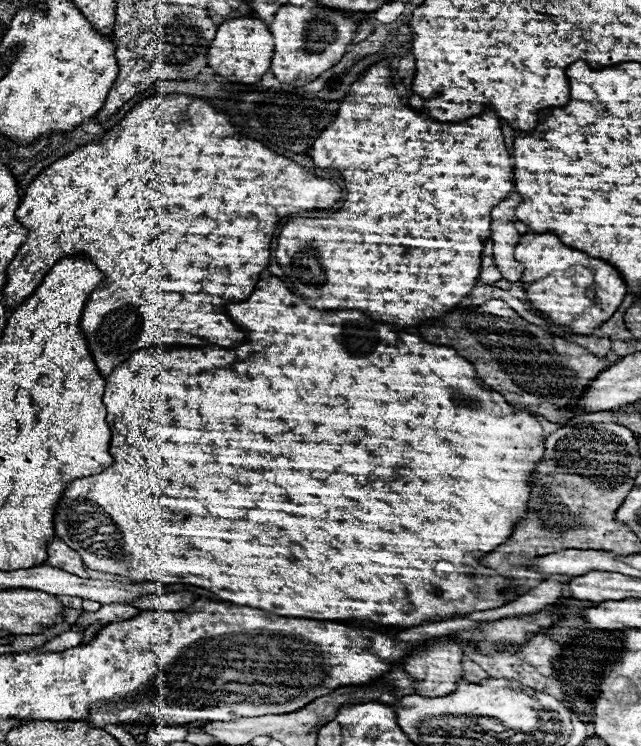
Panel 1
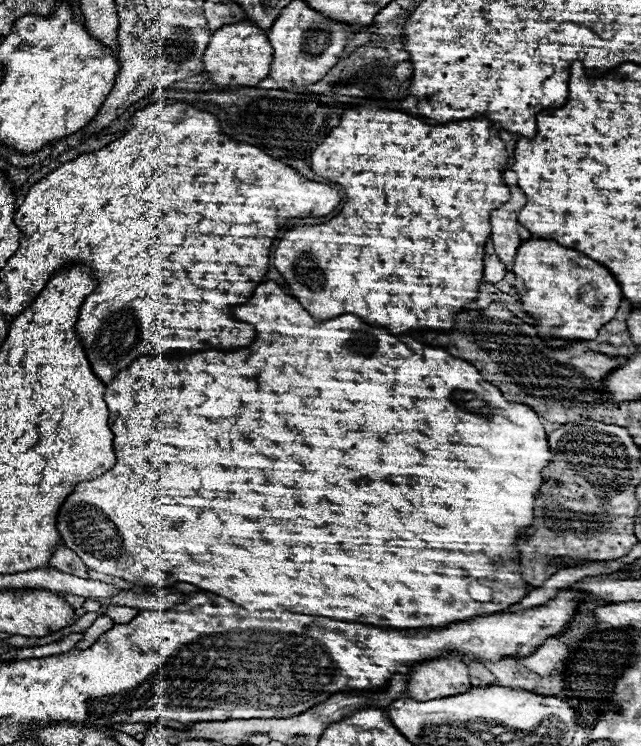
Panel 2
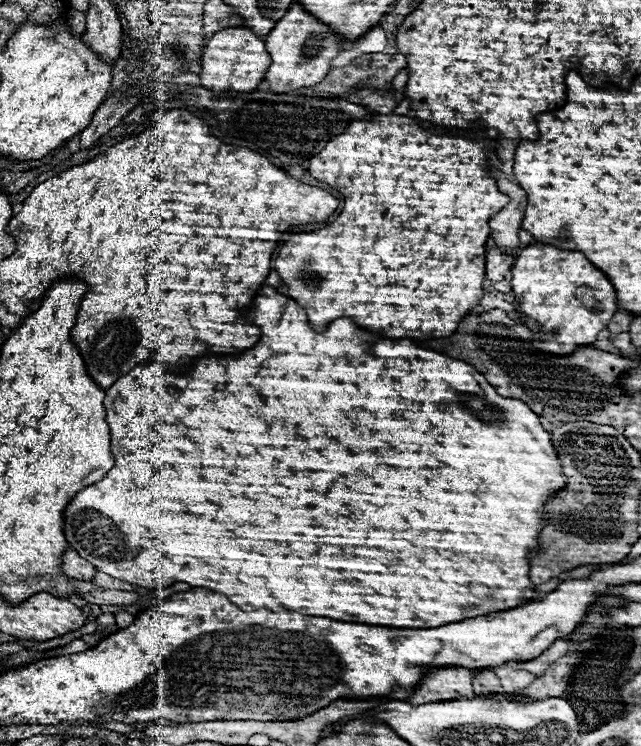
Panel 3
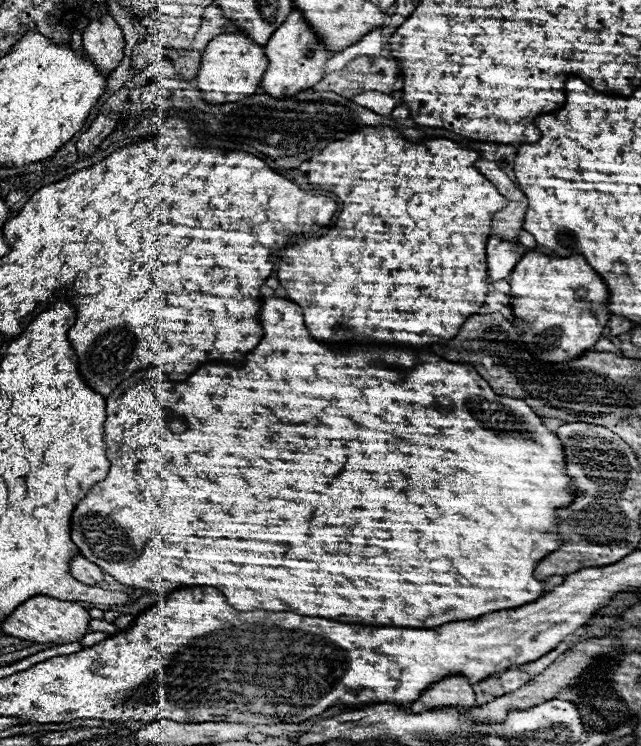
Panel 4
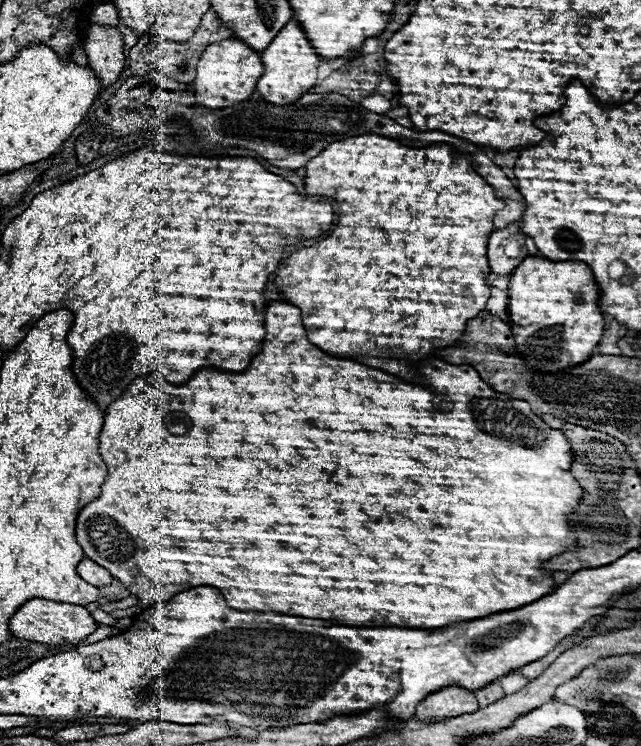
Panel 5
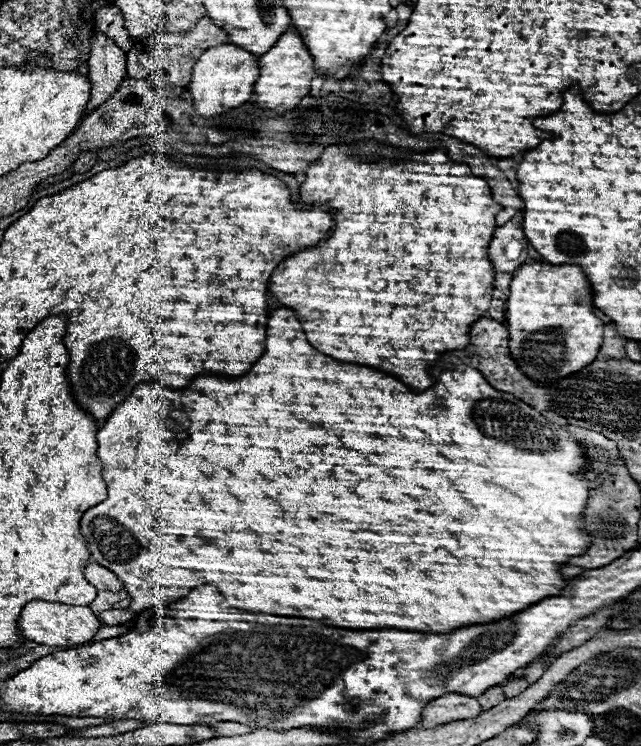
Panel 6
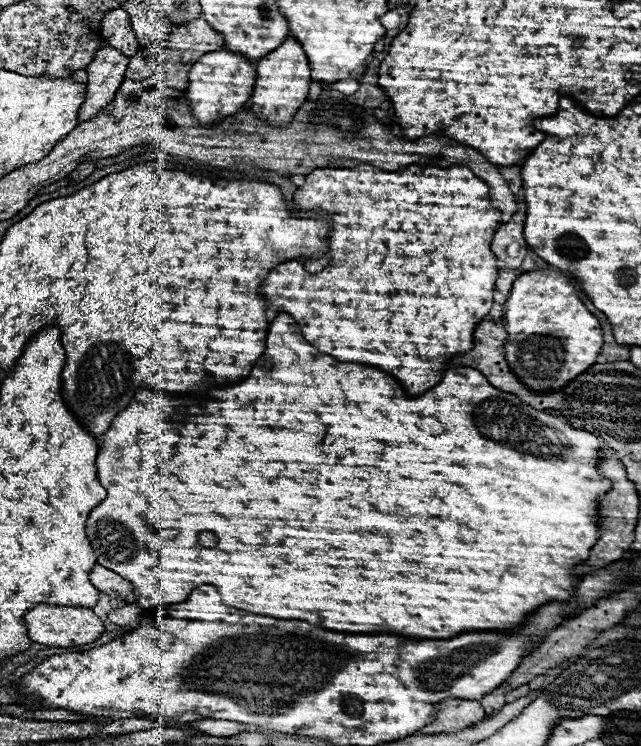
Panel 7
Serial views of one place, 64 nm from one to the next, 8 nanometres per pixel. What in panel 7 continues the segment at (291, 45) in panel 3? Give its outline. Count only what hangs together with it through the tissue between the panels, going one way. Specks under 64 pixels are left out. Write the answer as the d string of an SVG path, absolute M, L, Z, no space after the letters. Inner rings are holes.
M286 38L282 46L278 46L274 52L264 56L258 62L258 78L254 86L254 94L250 98L250 108L256 114L258 120L274 126L286 126L290 124L292 116L296 114L296 108L304 104L308 96L308 86L310 86L310 64L308 58L294 38Z

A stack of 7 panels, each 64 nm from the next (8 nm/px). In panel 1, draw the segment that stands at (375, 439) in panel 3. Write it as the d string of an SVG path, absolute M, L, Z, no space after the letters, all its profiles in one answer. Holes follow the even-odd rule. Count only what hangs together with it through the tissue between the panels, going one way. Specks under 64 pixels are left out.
M274 276L262 278L255 289L246 302L226 304L230 318L248 330L246 344L232 350L218 346L158 350L152 346L134 352L128 362L112 370L106 380L104 404L108 410L106 422L112 430L110 454L114 464L102 474L68 484L54 514L56 536L82 556L86 568L96 572L126 576L132 582L192 584L232 604L280 616L342 622L372 620L378 626L412 628L430 620L442 622L462 614L492 610L514 600L503 596L504 592L515 590L512 581L482 566L480 560L512 536L516 520L528 510L532 472L544 458L544 432L534 414L512 408L498 392L486 388L474 366L452 348L434 346L408 332L394 330L390 324L368 320L370 316L360 310L320 312L308 308L302 296L292 294ZM440 562L446 562L446 570L440 570ZM481 577L483 580L477 580L477 586L487 585L495 592L493 600L502 602L482 602L472 596L474 580Z

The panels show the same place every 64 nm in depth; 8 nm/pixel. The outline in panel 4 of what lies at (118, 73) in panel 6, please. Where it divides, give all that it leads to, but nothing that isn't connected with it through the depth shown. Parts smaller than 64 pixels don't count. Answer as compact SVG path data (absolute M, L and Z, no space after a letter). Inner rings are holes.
M112 16L90 22L84 28L84 50L102 76L110 76L124 58L124 36Z

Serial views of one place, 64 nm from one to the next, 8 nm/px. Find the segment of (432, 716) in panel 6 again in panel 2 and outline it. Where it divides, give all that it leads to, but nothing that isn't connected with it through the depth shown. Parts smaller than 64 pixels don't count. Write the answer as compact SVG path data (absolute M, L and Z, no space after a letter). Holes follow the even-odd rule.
M450 656L414 664L406 696L426 702L434 698L456 696L466 692L470 686L468 666L460 658Z

